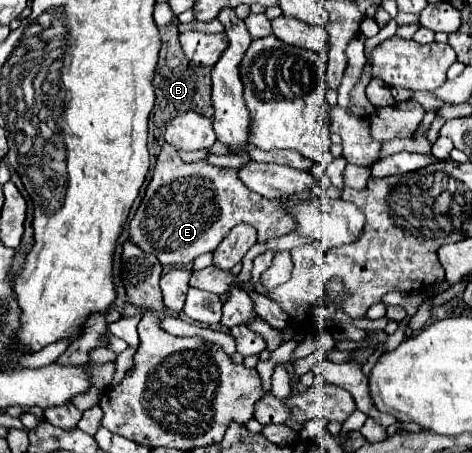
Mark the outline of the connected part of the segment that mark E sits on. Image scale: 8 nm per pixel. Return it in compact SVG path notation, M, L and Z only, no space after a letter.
M164 143L162 151L158 155L158 161L154 165L152 181L140 201L140 207L134 215L134 219L130 221L130 241L136 243L142 251L156 255L162 265L188 265L198 255L214 251L218 247L218 243L228 235L228 231L238 223L250 223L252 227L256 227L260 241L268 241L272 237L282 237L294 229L294 219L284 209L280 209L280 205L276 201L262 199L258 193L250 191L238 179L236 169L222 167L222 175L220 175L220 167L212 167L204 161L184 163L180 159L178 151L174 147L170 147L170 143Z

